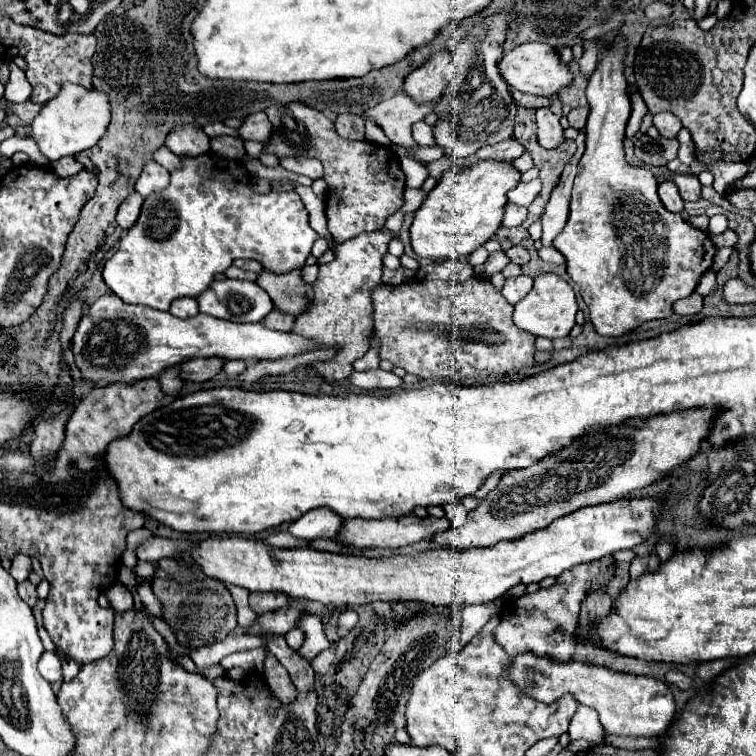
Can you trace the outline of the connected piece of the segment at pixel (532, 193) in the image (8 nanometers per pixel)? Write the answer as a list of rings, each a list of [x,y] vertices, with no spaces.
[[[535,178],[535,180],[527,182],[527,184],[521,182],[517,188],[513,188],[513,190],[507,194],[507,198],[509,198],[509,202],[513,202],[513,204],[529,206],[529,204],[537,198],[539,192],[541,192],[541,180]]]

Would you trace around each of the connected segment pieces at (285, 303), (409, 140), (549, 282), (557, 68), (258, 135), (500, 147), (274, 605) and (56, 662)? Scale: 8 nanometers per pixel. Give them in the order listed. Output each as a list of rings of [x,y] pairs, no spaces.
[[[263,270],[259,274],[257,284],[271,296],[275,308],[281,312],[297,316],[303,310],[307,310],[307,306],[309,306],[307,304],[309,302],[309,288],[301,280],[299,270],[293,270],[283,276],[275,276],[269,270]]]
[[[399,92],[393,98],[383,100],[371,110],[363,112],[363,118],[373,120],[393,144],[409,148],[416,144],[411,132],[413,122],[423,120],[431,110],[433,104],[417,106],[405,92]]]
[[[541,274],[535,278],[533,290],[515,304],[513,322],[517,328],[533,334],[533,336],[545,336],[545,338],[563,338],[571,332],[575,326],[575,314],[577,314],[577,300],[573,288],[559,278],[557,274]]]
[[[531,42],[531,44],[517,46],[515,50],[511,50],[509,54],[505,54],[501,58],[499,70],[511,88],[525,92],[525,94],[533,94],[533,96],[553,98],[563,88],[571,86],[571,82],[573,82],[573,74],[569,70],[569,64],[563,64],[559,52],[553,46],[547,46],[543,42]]]
[[[255,112],[247,116],[245,124],[239,128],[243,140],[257,140],[257,142],[267,142],[271,138],[271,122],[265,112]]]
[[[509,138],[507,142],[499,142],[497,146],[485,146],[483,150],[479,150],[475,154],[475,160],[515,160],[523,154],[523,146],[515,140],[515,138]]]
[[[251,592],[249,594],[249,606],[253,608],[253,612],[265,614],[265,612],[279,610],[281,606],[287,604],[285,598],[269,598],[269,596],[275,596],[275,594],[271,594],[271,592]]]
[[[45,652],[39,660],[39,672],[47,682],[59,682],[63,680],[61,676],[61,660],[57,658],[55,652]]]

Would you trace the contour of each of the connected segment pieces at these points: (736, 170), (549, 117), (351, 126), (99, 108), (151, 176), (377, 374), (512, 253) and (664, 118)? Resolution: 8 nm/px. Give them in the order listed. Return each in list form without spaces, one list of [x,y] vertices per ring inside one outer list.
[[[696,159],[691,164],[690,169],[692,174],[711,171],[714,175],[713,187],[721,195],[724,194],[728,184],[743,178],[749,172],[745,162],[717,161],[710,165],[705,165]]]
[[[553,100],[553,104],[549,108],[537,110],[537,138],[539,138],[539,144],[547,150],[565,142],[563,126],[559,124],[559,118],[561,118],[559,100]]]
[[[339,114],[335,130],[345,140],[365,140],[365,122],[357,114]]]
[[[63,82],[63,88],[59,90],[59,94],[49,102],[45,102],[41,112],[31,122],[29,130],[41,154],[47,156],[49,160],[59,160],[63,156],[73,156],[95,146],[105,134],[109,120],[111,120],[111,106],[109,106],[107,94],[95,88]]]
[[[151,160],[151,162],[147,162],[147,166],[143,166],[143,172],[135,182],[135,190],[141,196],[149,196],[157,190],[163,190],[167,184],[169,184],[169,172]]]
[[[381,368],[367,370],[367,372],[353,372],[349,380],[361,390],[393,390],[403,384],[399,376],[395,376],[393,372],[385,372]]]
[[[521,244],[509,248],[505,254],[511,258],[511,262],[515,262],[515,264],[519,264],[519,266],[523,266],[523,264],[529,262],[529,252],[527,252],[527,248],[523,248]]]
[[[661,112],[653,116],[653,126],[659,130],[659,134],[663,138],[675,138],[681,130],[681,122],[677,116],[669,114],[669,112]]]

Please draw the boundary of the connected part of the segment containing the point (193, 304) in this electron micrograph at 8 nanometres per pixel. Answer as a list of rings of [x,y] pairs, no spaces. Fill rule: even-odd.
[[[179,298],[171,304],[169,312],[177,318],[191,318],[199,312],[199,306],[197,306],[197,300],[195,298]]]

